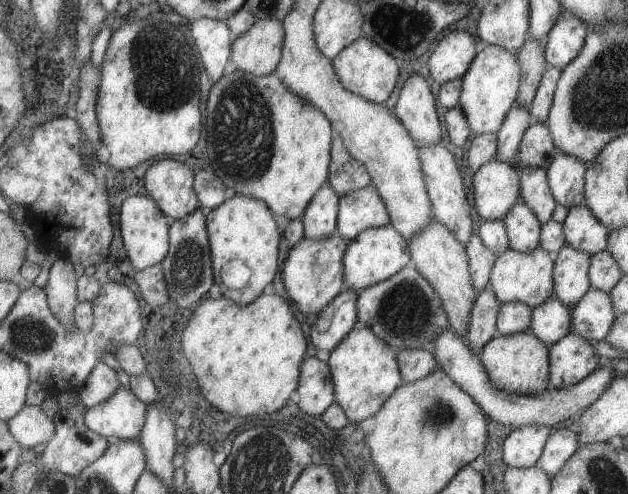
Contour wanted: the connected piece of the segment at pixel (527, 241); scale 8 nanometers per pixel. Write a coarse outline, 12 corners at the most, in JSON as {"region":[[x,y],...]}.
{"region":[[525,202],[501,221],[509,248],[539,246],[541,223]]}

